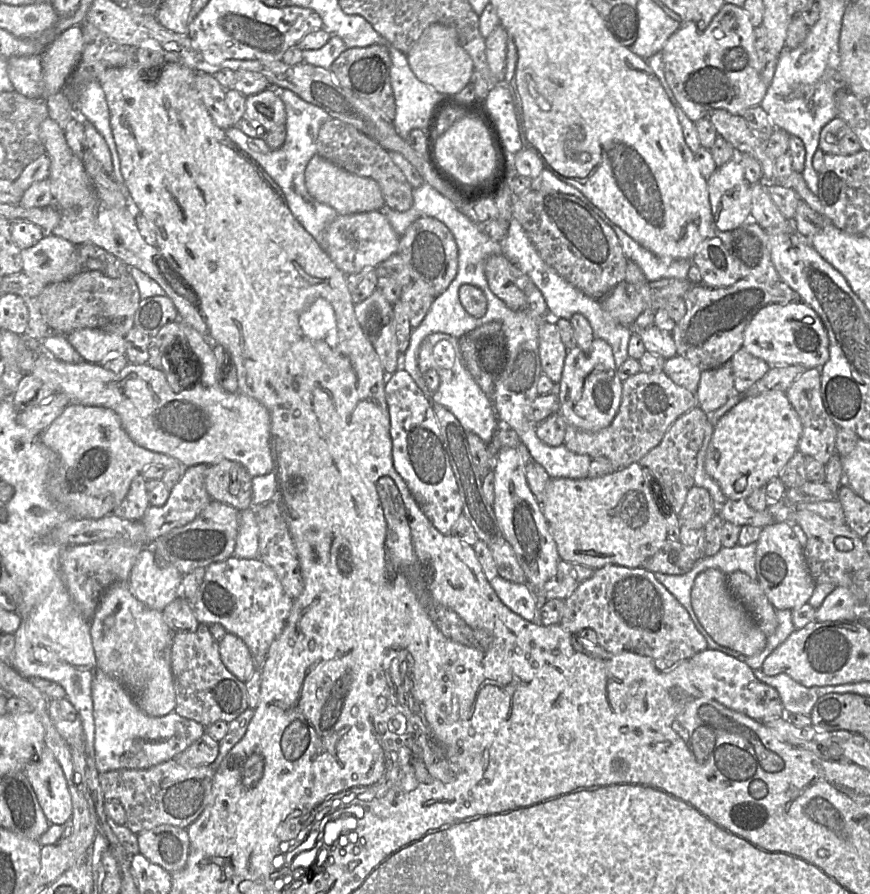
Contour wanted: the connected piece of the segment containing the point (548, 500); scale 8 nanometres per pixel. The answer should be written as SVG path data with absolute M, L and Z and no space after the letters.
M638 462L597 478L551 478L542 511L560 559L594 570L605 565L641 567L667 540L667 522L650 487L652 475Z

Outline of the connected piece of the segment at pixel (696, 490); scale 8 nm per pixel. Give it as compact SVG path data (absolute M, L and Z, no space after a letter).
M694 485L688 491L678 516L682 525L692 529L703 529L715 513L716 507L709 492Z

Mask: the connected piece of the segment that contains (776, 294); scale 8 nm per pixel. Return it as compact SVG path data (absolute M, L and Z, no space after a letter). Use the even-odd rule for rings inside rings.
M741 278L730 287L710 288L695 284L684 296L685 316L671 334L677 355L688 359L701 371L718 368L729 362L743 346L744 331L754 315L770 304L801 301L799 294L782 280L774 284Z

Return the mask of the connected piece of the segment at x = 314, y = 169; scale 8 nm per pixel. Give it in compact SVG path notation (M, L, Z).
M315 154L307 164L305 185L313 198L332 207L339 215L380 211L385 206L385 201L377 182L368 177L352 174L319 154Z

